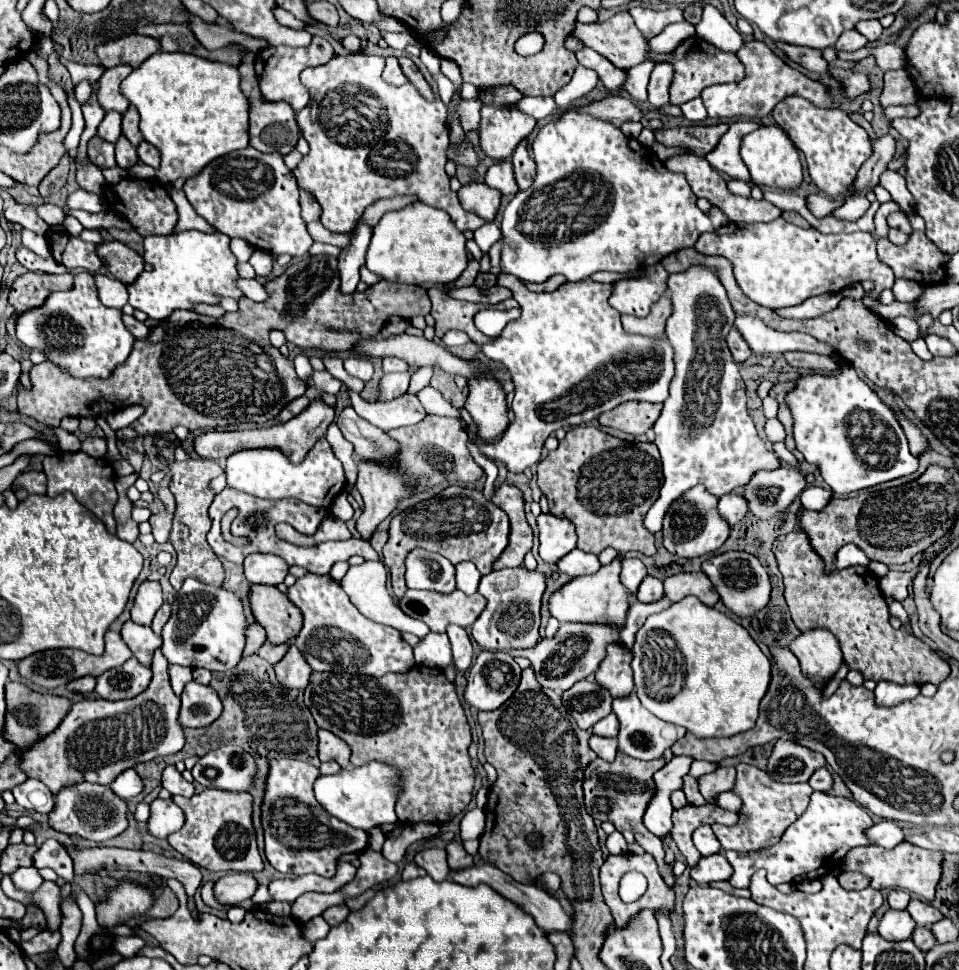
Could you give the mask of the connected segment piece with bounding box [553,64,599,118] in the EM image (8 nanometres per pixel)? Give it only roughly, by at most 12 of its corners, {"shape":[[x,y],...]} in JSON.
{"shape":[[575,68],[571,82],[553,96],[567,112],[567,104],[583,98],[597,84],[593,70]]}

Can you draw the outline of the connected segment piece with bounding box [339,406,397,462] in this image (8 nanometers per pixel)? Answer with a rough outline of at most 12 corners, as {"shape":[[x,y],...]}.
{"shape":[[339,414],[339,430],[363,460],[391,460],[397,442],[359,418]]}

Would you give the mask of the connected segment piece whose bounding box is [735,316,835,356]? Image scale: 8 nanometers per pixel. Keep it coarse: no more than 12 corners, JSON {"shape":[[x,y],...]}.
{"shape":[[737,316],[735,328],[757,356],[787,350],[835,354],[803,332],[767,328],[755,316]]}

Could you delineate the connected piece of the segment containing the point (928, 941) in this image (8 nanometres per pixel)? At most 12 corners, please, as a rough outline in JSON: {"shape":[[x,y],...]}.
{"shape":[[917,926],[913,940],[923,952],[935,946],[929,928]]}

